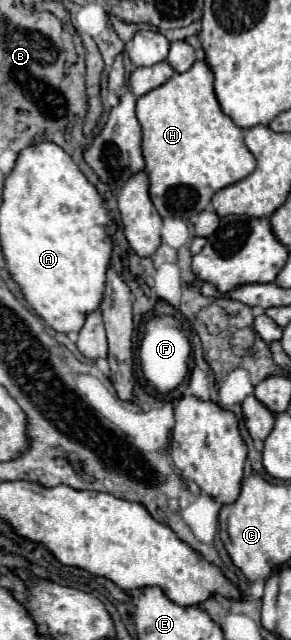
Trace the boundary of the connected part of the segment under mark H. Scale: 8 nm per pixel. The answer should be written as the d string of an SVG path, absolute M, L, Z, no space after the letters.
M195 61L195 65L185 73L175 73L171 81L163 83L159 89L145 93L137 99L137 119L143 127L143 157L145 171L149 175L149 195L161 217L175 217L181 221L191 221L191 217L205 211L211 197L227 185L241 181L255 169L255 157L243 143L243 129L239 129L219 107L213 91L213 71L205 61Z

